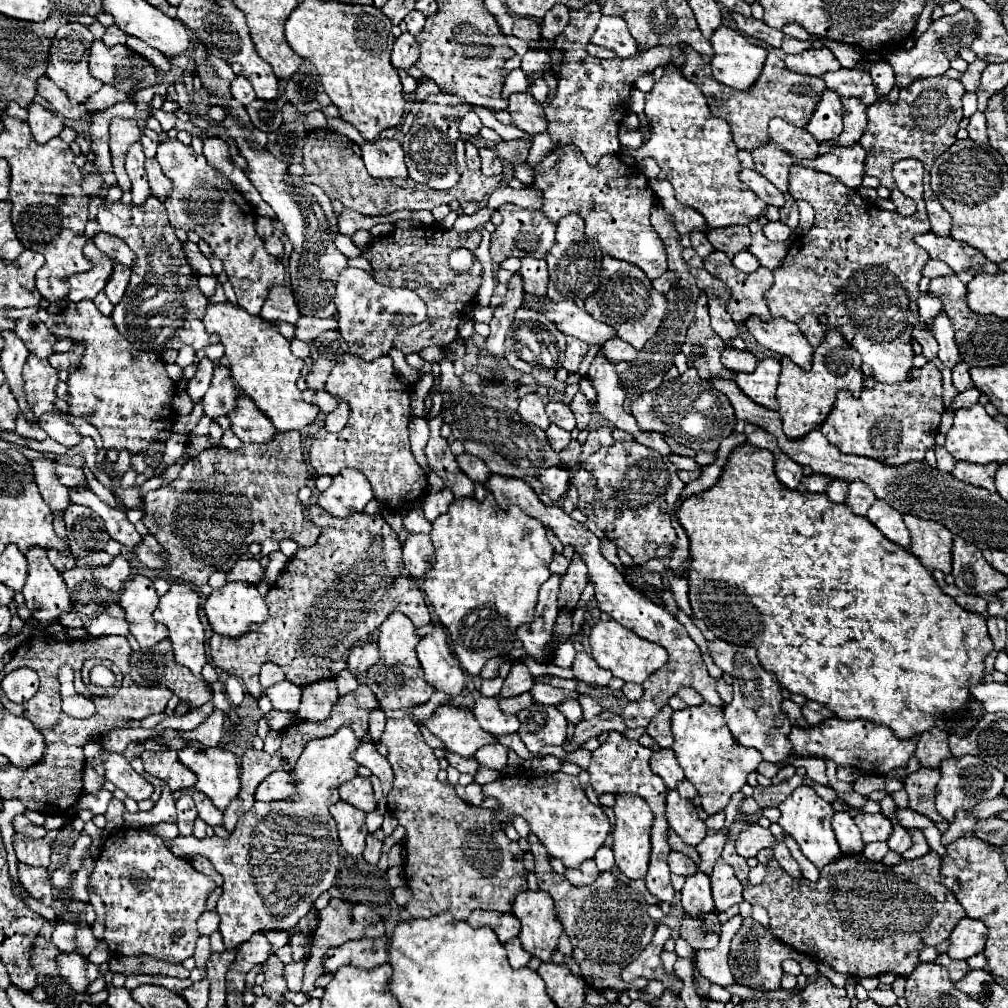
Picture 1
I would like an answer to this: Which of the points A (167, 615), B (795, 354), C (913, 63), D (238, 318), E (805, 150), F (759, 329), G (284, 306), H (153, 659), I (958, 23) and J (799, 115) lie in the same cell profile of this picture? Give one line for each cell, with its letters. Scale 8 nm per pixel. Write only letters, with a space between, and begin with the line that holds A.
A
B F
C I
D
E
G
H
J

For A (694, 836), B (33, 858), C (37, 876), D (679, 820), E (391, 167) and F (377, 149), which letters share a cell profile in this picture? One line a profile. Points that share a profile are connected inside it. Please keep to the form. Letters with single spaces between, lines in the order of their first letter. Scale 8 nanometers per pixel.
A D
B
C
E F

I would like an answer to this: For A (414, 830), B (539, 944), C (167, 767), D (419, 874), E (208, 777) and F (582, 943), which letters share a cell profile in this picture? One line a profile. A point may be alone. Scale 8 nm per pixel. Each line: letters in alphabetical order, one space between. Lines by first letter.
A D
B
C
E
F

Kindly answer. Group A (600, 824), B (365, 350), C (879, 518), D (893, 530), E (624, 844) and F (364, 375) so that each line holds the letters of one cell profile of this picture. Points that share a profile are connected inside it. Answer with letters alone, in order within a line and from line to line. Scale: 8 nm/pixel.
A
B
C D
E
F

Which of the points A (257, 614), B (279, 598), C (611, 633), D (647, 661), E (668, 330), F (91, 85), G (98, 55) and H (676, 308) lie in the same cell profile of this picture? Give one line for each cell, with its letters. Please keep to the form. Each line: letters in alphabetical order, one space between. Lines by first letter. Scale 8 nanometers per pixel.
A
B
C D
E H
F
G

